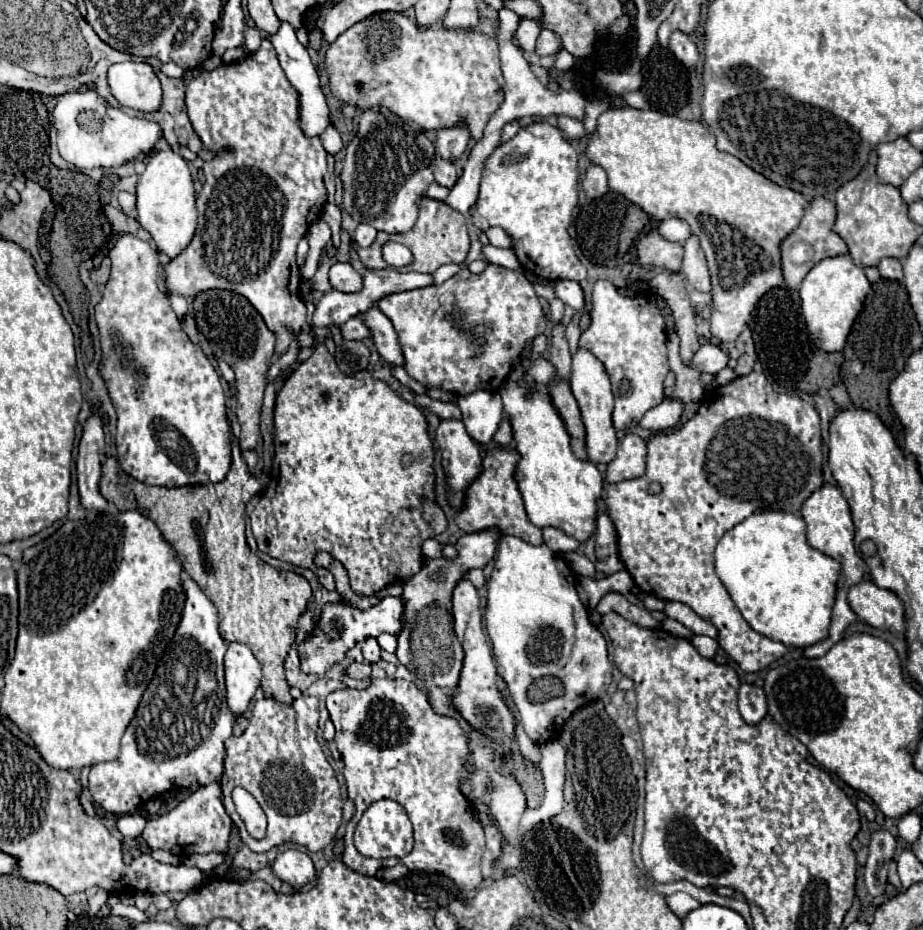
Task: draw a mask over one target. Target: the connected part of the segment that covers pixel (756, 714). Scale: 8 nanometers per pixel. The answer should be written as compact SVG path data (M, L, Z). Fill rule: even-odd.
M742 682L738 690L738 704L740 704L740 714L746 724L756 726L764 720L766 716L766 696L764 690L752 684Z

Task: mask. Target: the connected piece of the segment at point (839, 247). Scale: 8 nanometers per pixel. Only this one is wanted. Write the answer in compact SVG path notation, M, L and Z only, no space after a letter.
M818 196L818 198L814 198L808 204L806 214L800 220L800 226L782 240L782 244L780 244L782 276L784 276L784 280L786 280L786 284L790 288L798 288L800 282L804 280L804 276L810 272L810 268L814 264L818 264L820 260L830 258L830 256L838 256L838 254L848 254L848 248L846 248L844 240L838 234L832 232L834 218L836 218L836 206L834 206L834 202L830 202L824 196Z

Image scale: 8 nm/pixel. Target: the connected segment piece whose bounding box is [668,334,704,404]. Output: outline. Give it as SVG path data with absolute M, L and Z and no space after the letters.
M678 334L668 336L668 360L670 360L670 370L676 374L674 388L672 388L672 400L678 402L698 402L704 396L704 388L700 386L700 372L688 368L682 364L680 354L678 354Z

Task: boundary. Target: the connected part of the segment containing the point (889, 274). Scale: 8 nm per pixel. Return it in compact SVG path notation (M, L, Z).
M882 258L878 264L882 278L888 280L902 280L902 262L898 258Z

